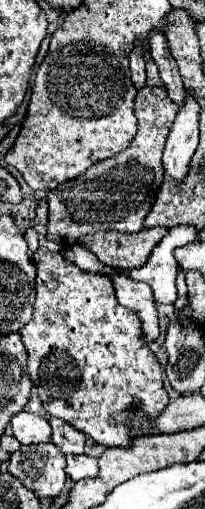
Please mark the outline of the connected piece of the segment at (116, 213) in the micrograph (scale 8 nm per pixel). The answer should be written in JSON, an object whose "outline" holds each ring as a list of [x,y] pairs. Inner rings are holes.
{"outline":[[[154,62],[146,64],[146,86],[140,88],[136,96],[136,118],[138,132],[130,142],[128,150],[116,154],[116,158],[106,158],[90,166],[80,178],[60,184],[56,190],[48,192],[48,232],[46,240],[60,246],[72,246],[86,234],[96,232],[122,232],[134,234],[144,226],[144,218],[152,208],[154,194],[162,182],[162,150],[176,116],[176,102],[168,98],[164,82],[160,82],[158,66]]]}

